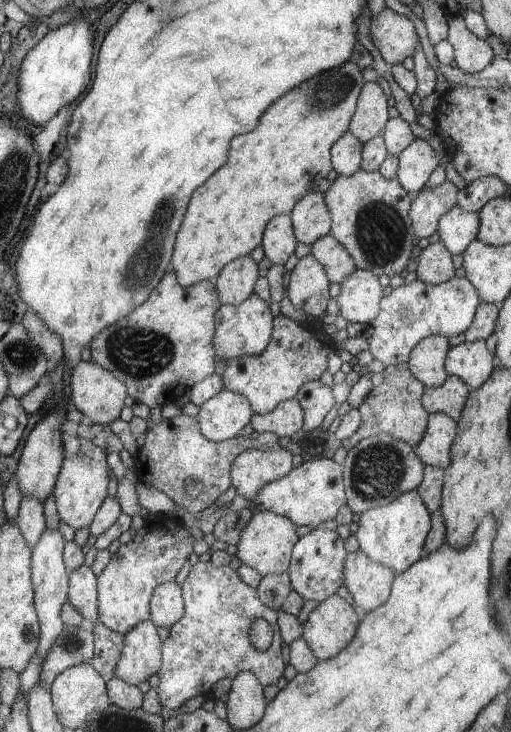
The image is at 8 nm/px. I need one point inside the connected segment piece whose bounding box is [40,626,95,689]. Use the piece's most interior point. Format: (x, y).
(75, 645)

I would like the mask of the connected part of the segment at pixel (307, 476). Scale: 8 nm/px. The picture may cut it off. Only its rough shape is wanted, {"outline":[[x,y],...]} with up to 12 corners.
{"outline":[[312,458],[254,498],[316,529],[346,504],[342,466]]}

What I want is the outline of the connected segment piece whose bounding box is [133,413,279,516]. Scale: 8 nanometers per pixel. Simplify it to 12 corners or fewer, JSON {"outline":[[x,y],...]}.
{"outline":[[197,417],[146,431],[133,470],[196,516],[232,486],[241,452],[274,433],[212,442]]}

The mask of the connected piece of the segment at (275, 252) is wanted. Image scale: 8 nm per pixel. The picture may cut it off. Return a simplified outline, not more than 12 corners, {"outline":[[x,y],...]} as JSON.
{"outline":[[290,215],[267,224],[261,243],[273,265],[296,248]]}

